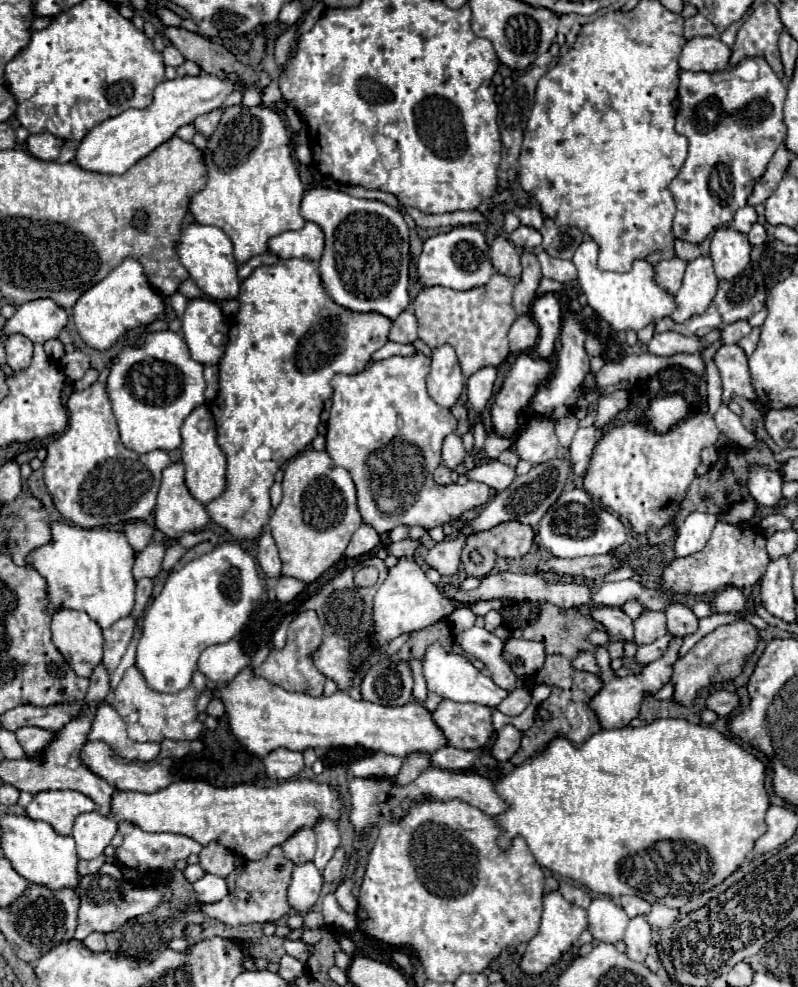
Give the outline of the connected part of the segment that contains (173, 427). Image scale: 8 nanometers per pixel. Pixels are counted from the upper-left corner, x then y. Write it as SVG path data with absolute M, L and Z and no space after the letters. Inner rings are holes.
M160 330L160 332L146 332L136 334L132 342L124 344L120 352L108 360L108 380L106 380L106 392L112 402L114 416L118 420L120 438L122 444L128 450L134 452L150 452L150 450L176 450L182 444L180 428L184 424L184 418L198 406L204 404L204 376L202 376L202 364L190 358L188 346L184 338L172 330Z

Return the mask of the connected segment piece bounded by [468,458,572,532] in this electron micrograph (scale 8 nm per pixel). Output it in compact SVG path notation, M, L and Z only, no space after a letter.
M552 458L552 460L544 462L544 464L532 466L528 474L518 476L504 492L498 492L496 498L490 500L472 522L468 522L468 526L474 532L490 530L490 528L494 528L494 526L498 526L502 522L508 522L508 520L518 520L522 524L536 526L540 522L540 518L546 514L546 510L560 496L560 492L562 492L566 480L570 478L570 474L572 474L572 466L570 466L568 458Z

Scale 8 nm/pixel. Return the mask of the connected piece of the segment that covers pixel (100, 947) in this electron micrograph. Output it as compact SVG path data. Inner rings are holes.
M94 932L94 934L90 934L86 940L84 940L84 944L92 950L92 952L106 952L106 942L104 942L104 934L100 934L100 932Z

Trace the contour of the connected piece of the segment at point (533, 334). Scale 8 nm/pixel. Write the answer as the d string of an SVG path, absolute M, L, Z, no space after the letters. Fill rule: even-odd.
M524 314L512 324L512 328L508 332L508 340L510 340L510 352L520 354L536 344L538 326L534 324L534 320L528 314Z

